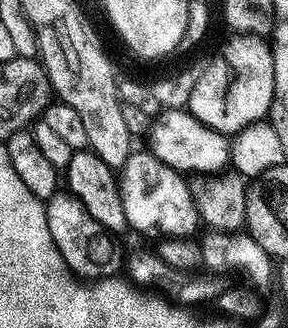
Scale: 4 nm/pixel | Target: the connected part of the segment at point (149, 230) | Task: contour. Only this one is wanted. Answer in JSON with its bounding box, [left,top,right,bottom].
[120,152,200,239]

